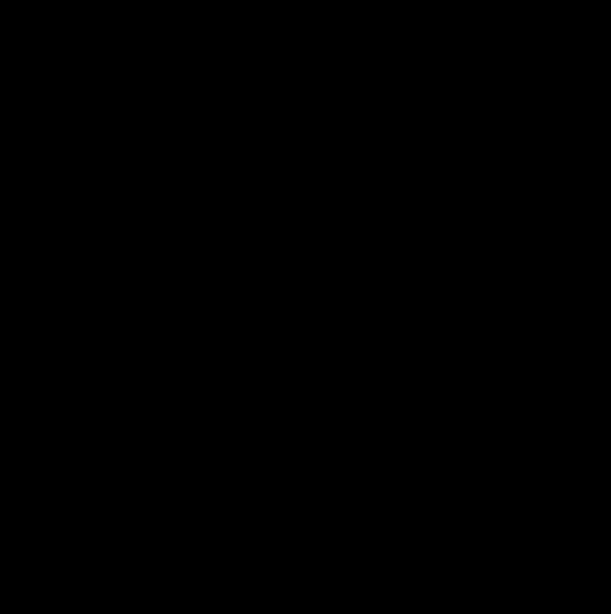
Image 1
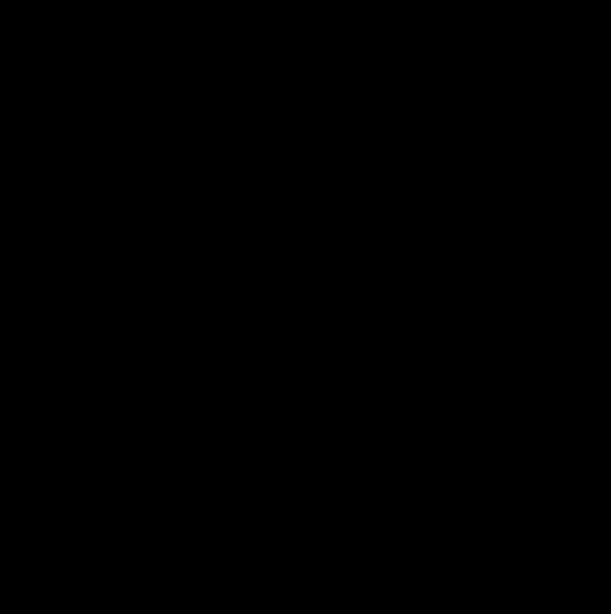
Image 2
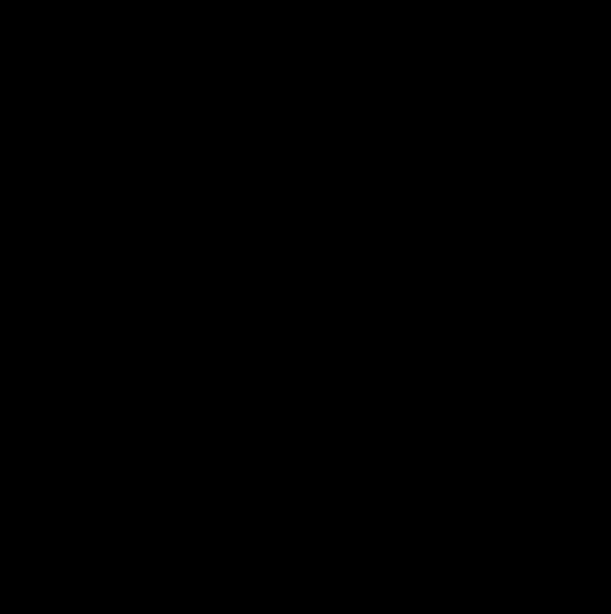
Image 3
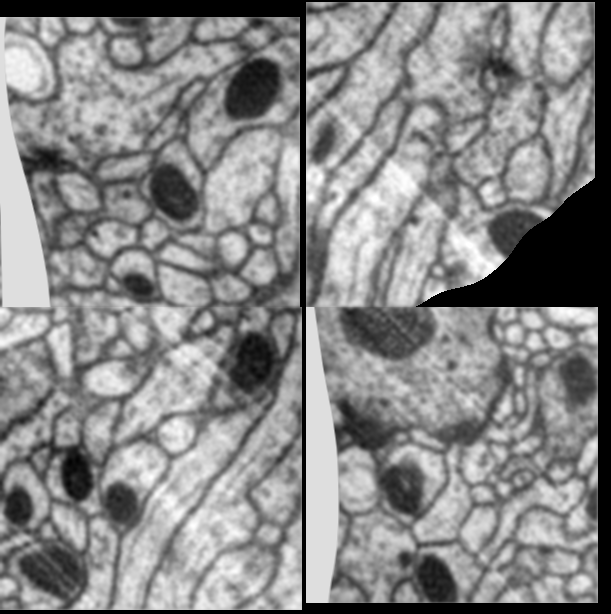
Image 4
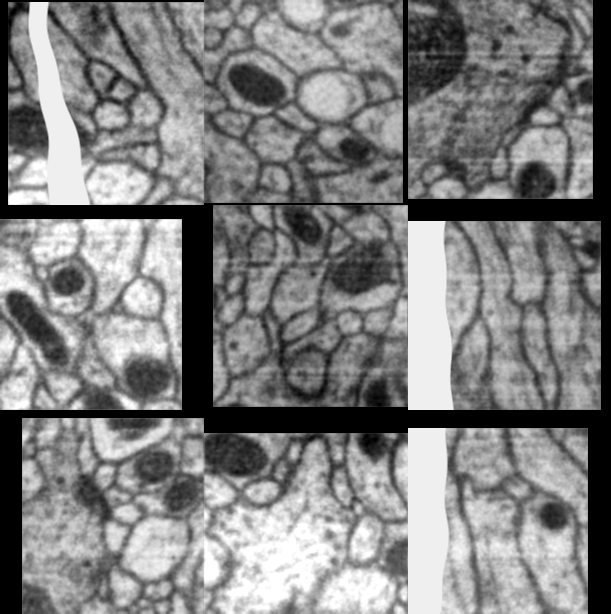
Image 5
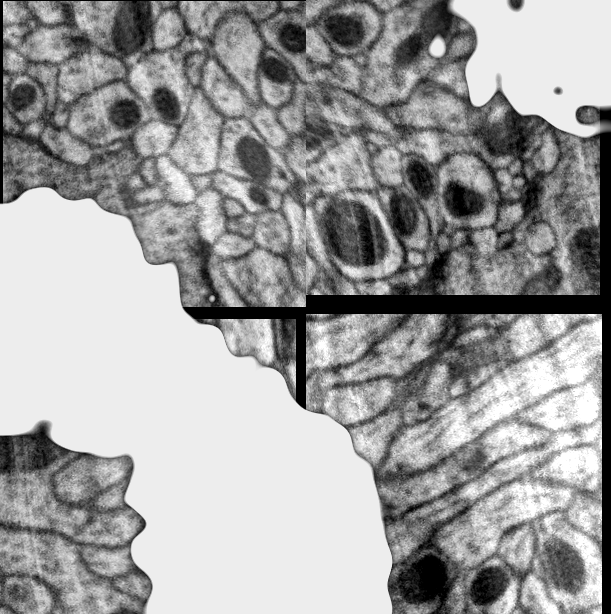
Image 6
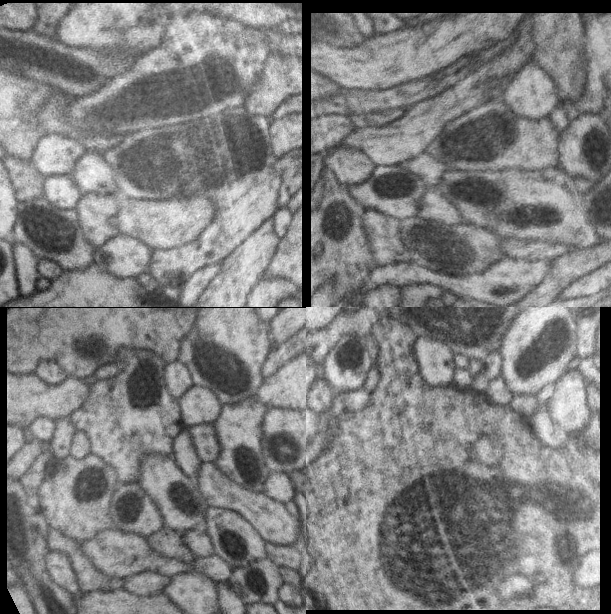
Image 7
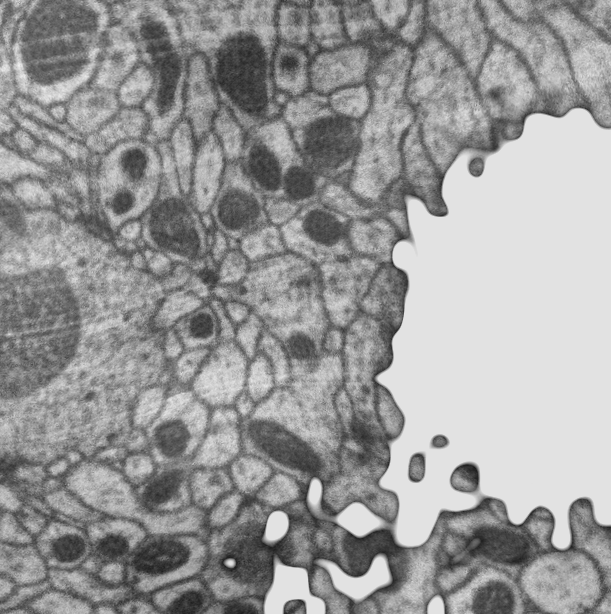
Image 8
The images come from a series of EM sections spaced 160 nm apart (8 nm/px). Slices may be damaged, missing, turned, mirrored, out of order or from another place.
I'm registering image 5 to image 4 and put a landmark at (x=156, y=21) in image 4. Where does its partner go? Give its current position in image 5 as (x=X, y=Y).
(x=270, y=448)

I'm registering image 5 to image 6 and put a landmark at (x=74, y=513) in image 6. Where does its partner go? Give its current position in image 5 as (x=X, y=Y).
(x=362, y=445)

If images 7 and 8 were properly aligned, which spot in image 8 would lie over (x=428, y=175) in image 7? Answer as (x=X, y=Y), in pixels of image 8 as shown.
(x=317, y=189)

